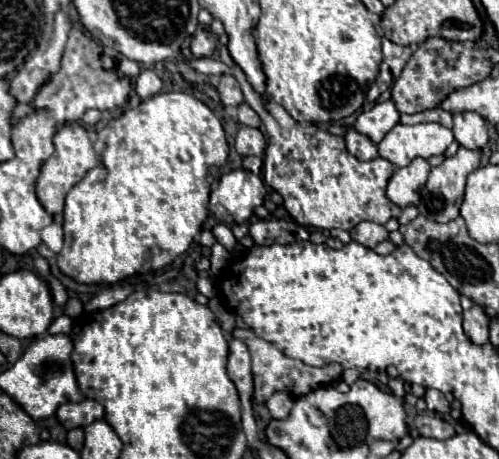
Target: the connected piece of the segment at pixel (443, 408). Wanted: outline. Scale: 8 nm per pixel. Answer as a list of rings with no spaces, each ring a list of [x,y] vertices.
[[[428,388],[428,390],[426,390],[424,400],[426,400],[426,404],[428,404],[428,410],[432,410],[432,412],[440,412],[440,414],[444,414],[444,412],[448,412],[448,410],[450,410],[448,400],[446,400],[446,398],[444,398],[444,394],[442,394],[442,392],[438,392],[438,390]]]

